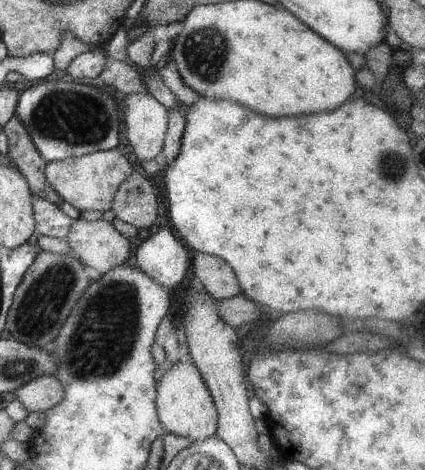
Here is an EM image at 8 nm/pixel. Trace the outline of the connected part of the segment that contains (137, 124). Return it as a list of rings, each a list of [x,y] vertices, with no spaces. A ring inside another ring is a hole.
[[[128,94],[120,103],[126,139],[138,162],[158,159],[168,124],[167,110],[149,94]]]

